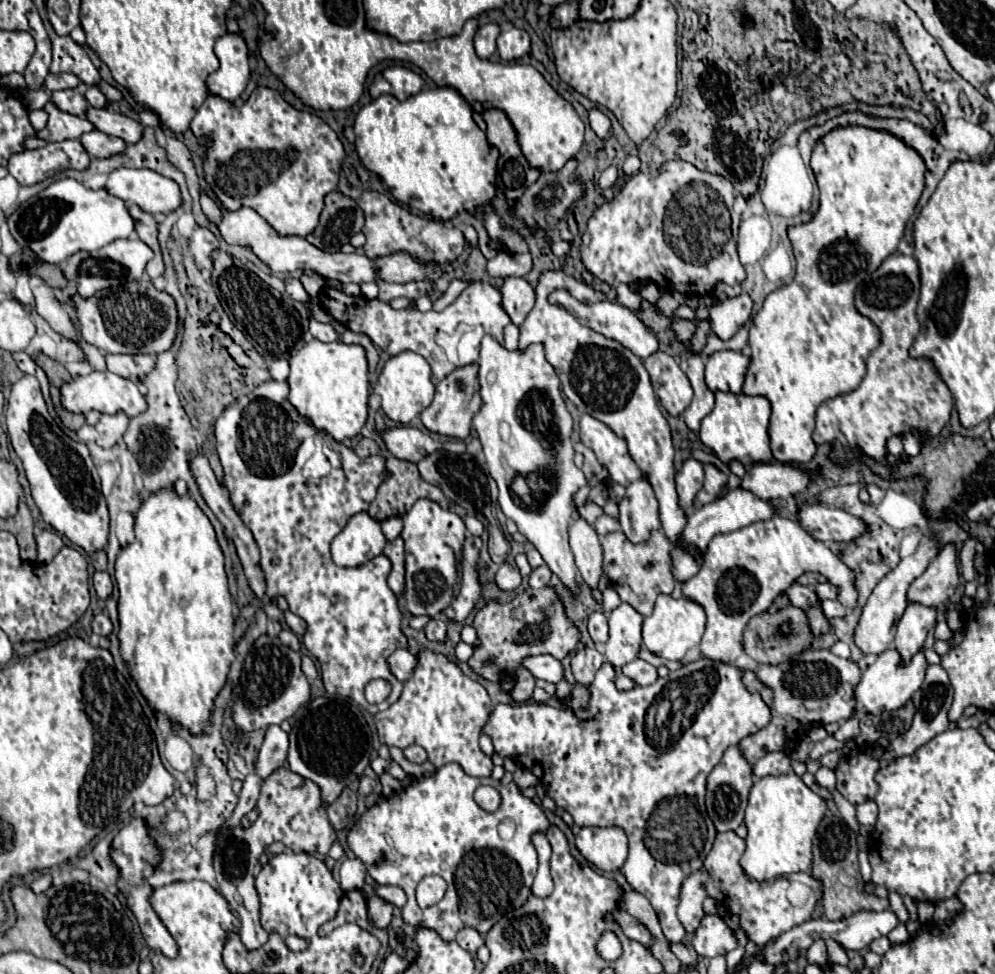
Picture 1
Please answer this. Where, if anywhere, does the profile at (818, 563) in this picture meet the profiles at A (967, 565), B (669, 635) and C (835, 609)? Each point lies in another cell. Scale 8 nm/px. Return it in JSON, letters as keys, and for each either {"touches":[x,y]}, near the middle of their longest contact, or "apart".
{"A":"apart","B":{"touches":[704,615]},"C":{"touches":[842,604]}}

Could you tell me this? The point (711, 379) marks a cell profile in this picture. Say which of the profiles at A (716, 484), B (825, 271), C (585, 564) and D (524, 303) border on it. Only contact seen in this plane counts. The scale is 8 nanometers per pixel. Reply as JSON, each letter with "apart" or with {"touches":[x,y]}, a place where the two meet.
{"A":"apart","B":{"touches":[745,372]},"C":"apart","D":"apart"}

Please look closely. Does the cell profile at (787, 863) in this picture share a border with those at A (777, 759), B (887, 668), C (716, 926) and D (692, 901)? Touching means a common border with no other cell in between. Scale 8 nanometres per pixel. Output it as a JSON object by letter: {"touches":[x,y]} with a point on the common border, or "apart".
{"A":{"touches":[772,775]},"B":"apart","C":"apart","D":{"touches":[743,869]}}

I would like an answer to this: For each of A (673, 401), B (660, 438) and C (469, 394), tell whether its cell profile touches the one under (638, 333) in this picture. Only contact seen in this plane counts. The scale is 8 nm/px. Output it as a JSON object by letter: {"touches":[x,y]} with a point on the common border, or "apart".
{"A":{"touches":[651,355]},"B":{"touches":[585,324]},"C":"apart"}

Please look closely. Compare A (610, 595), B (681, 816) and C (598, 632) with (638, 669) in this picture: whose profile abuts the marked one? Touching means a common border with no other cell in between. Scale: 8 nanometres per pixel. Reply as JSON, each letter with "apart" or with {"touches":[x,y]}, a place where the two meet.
{"A":"apart","B":{"touches":[647,685]},"C":"apart"}

